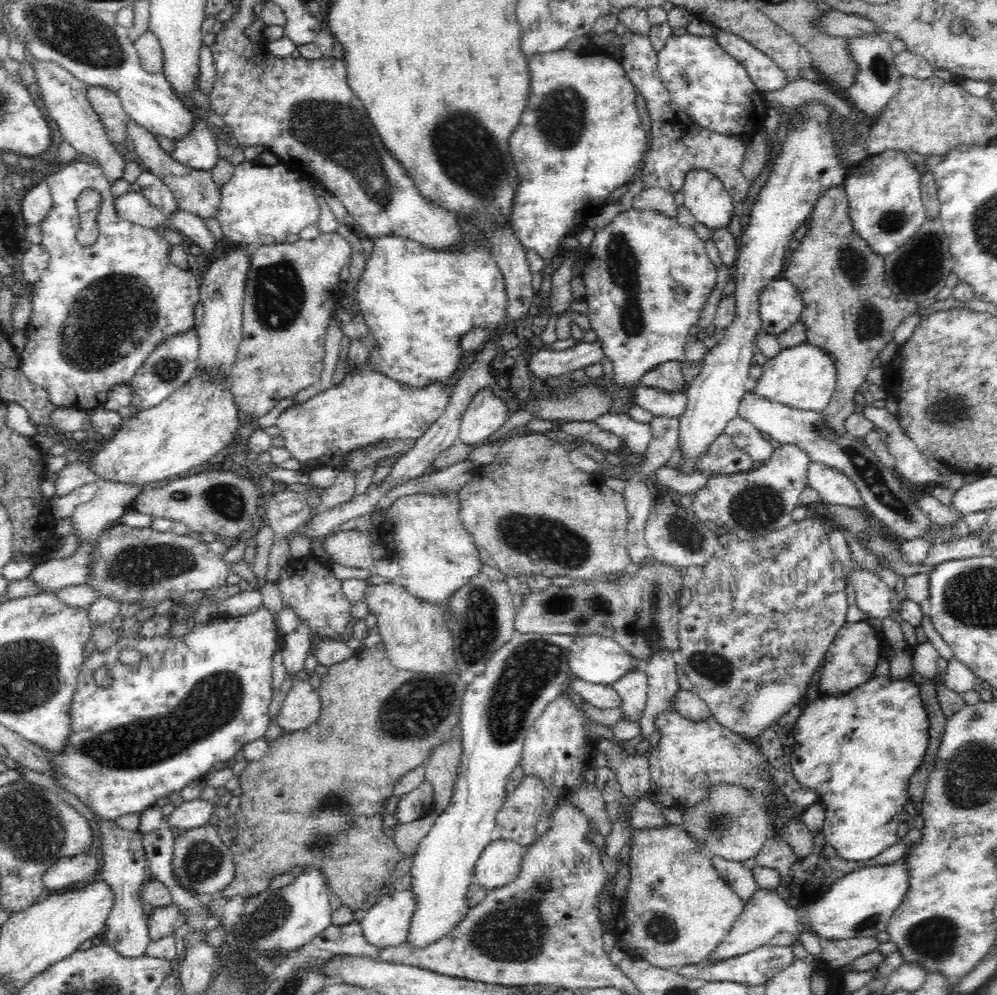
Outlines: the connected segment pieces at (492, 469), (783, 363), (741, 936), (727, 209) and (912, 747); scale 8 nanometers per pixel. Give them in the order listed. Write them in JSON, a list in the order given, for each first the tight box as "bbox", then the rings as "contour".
[{"bbox":[459,433,632,581],"contour":[[[545,433],[517,434],[505,440],[500,445],[500,450],[496,455],[496,460],[490,464],[482,465],[480,468],[480,478],[470,478],[468,482],[459,490],[460,510],[459,515],[463,527],[473,536],[478,556],[483,564],[488,564],[504,572],[507,577],[527,578],[532,575],[544,575],[548,578],[554,576],[567,576],[580,581],[602,581],[608,575],[615,575],[620,571],[632,569],[632,562],[628,552],[628,535],[626,524],[628,524],[628,509],[624,495],[614,491],[606,479],[599,475],[586,475],[585,472],[577,469],[568,458],[568,450],[564,444],[557,440],[552,440]]]},{"bbox":[753,342,837,413],"contour":[[[809,342],[794,348],[784,348],[763,364],[762,374],[753,386],[753,394],[770,402],[785,404],[790,408],[822,413],[835,391],[836,369],[837,366],[829,352]]]},{"bbox":[699,887,798,966],"contour":[[[759,887],[752,895],[752,899],[745,904],[744,911],[735,920],[733,927],[724,937],[724,940],[718,944],[714,952],[711,952],[711,955],[706,960],[700,961],[699,964],[704,966],[706,961],[720,962],[720,960],[728,960],[728,958],[752,952],[756,948],[768,945],[778,932],[790,932],[790,934],[798,936],[797,908],[791,908],[792,903],[788,903],[787,899],[787,893],[780,887],[774,889]]]},{"bbox":[682,170,734,229],"contour":[[[694,170],[682,187],[684,204],[698,222],[710,229],[727,227],[734,216],[731,194],[712,172]]]},{"bbox":[790,676,929,862],"contour":[[[876,676],[854,691],[840,696],[840,698],[836,698],[836,696],[819,696],[812,702],[808,702],[808,706],[801,712],[798,720],[793,725],[795,745],[792,750],[790,765],[798,782],[806,788],[811,788],[819,796],[819,803],[826,810],[821,832],[825,842],[837,850],[836,854],[840,858],[856,860],[856,862],[870,860],[870,858],[876,858],[880,852],[884,852],[886,848],[890,848],[890,846],[898,842],[899,838],[896,832],[898,832],[898,825],[905,818],[904,810],[909,796],[909,780],[922,764],[922,758],[924,758],[926,750],[928,750],[928,730],[929,723],[920,713],[918,687],[913,679],[902,681],[902,679],[890,679],[890,676]]]}]

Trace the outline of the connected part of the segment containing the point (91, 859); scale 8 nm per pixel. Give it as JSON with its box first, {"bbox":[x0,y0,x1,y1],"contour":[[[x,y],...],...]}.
{"bbox":[42,851,100,894],"contour":[[[94,851],[58,859],[42,876],[46,894],[78,889],[99,877],[100,862]]]}

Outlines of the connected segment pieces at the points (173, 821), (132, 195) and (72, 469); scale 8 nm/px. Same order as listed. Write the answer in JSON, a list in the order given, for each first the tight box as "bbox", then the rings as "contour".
[{"bbox":[165,798,216,830],"contour":[[[199,798],[183,801],[179,807],[176,807],[172,813],[165,817],[167,826],[168,828],[190,830],[207,825],[216,805],[215,802],[206,802]]]},{"bbox":[115,191,168,228],"contour":[[[130,191],[115,199],[115,208],[121,219],[144,228],[158,228],[168,223],[166,213],[153,206],[140,192]]]},{"bbox":[55,457,99,497],"contour":[[[85,457],[74,463],[66,463],[55,477],[55,494],[66,497],[72,490],[84,484],[98,482],[99,476],[90,470]]]}]

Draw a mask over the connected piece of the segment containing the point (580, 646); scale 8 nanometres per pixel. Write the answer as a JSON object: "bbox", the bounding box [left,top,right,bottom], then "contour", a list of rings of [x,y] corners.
{"bbox":[569,635,638,684],"contour":[[[576,635],[569,649],[570,676],[591,684],[610,684],[635,670],[638,661],[618,642],[598,635]]]}

